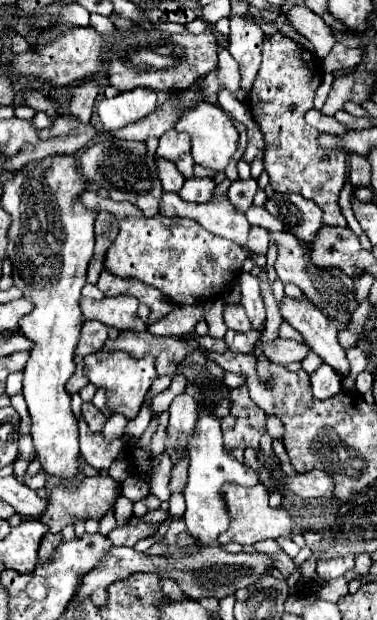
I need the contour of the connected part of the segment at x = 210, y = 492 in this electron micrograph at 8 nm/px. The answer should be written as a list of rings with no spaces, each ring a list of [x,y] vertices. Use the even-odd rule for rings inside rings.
[[[199,410],[199,418],[197,418],[197,424],[193,428],[191,442],[189,442],[189,482],[185,486],[185,500],[187,500],[185,522],[201,546],[203,544],[207,546],[209,542],[217,540],[217,536],[229,528],[231,518],[221,498],[221,486],[225,482],[255,486],[259,483],[259,476],[257,472],[239,464],[235,458],[231,458],[223,450],[223,436],[221,436],[221,426],[219,426],[217,416],[209,416],[209,412]]]

